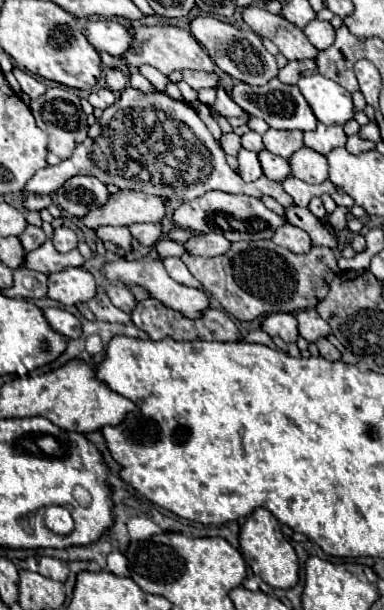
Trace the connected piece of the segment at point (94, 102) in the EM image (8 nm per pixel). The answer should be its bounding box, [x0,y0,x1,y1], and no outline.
[89,88,115,110]

